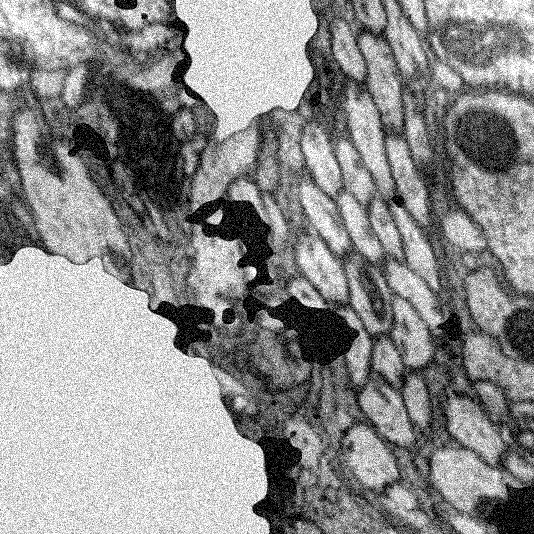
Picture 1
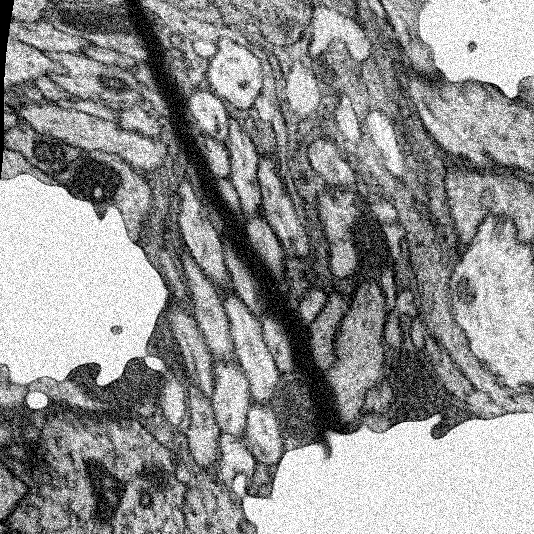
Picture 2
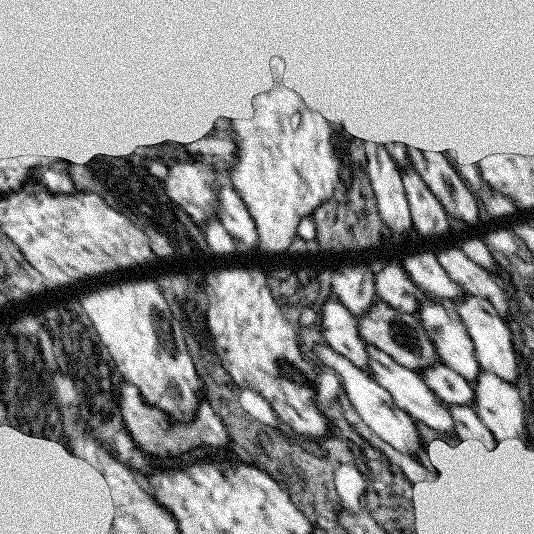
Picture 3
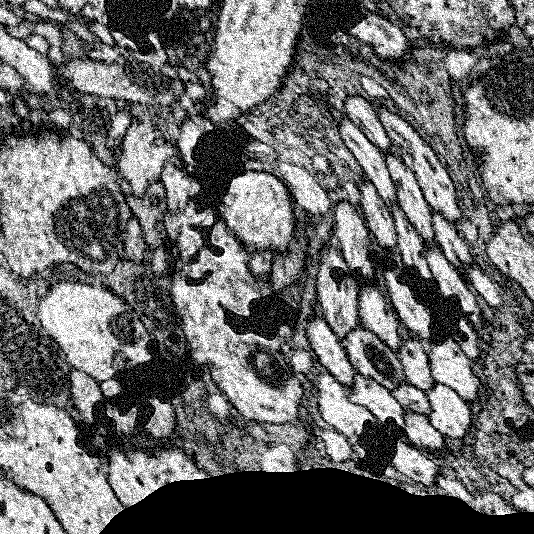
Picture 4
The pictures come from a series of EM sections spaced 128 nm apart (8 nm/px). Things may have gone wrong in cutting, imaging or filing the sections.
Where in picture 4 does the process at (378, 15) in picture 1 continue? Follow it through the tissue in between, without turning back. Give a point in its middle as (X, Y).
(363, 116)

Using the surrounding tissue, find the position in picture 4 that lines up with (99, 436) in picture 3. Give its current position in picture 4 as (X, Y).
(40, 384)

